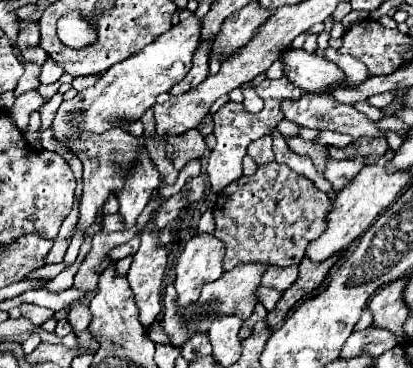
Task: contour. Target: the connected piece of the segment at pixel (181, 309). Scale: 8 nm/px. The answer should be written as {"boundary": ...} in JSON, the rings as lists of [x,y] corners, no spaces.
{"boundary":[[[243,264],[243,266],[237,266],[229,272],[223,272],[223,276],[215,282],[209,282],[203,286],[201,290],[201,296],[197,302],[189,304],[189,306],[179,306],[177,304],[177,292],[173,288],[173,284],[169,284],[165,288],[165,300],[163,300],[163,306],[165,306],[165,314],[163,314],[163,330],[167,332],[169,340],[171,340],[171,346],[175,348],[183,348],[183,344],[193,336],[193,334],[199,334],[199,332],[207,332],[209,326],[213,324],[213,320],[217,318],[223,318],[223,316],[237,316],[241,320],[247,320],[257,304],[255,300],[255,288],[259,288],[259,280],[261,280],[261,274],[263,274],[263,268],[261,264]]]}

